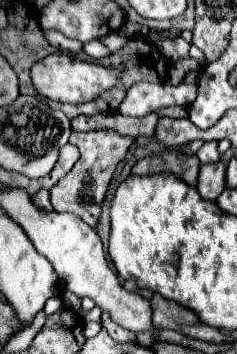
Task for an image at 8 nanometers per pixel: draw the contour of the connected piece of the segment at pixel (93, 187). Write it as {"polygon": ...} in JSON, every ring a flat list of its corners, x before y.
{"polygon":[[110,129,88,131,88,133,72,131,70,143,80,149,80,159,74,165,74,169,68,175,64,175,58,181,58,185,54,185,50,189,50,203,52,203,54,211,76,213,90,227,96,227,96,223,100,219,100,203,108,191,108,185,110,185,116,165,124,159,124,135,110,131]]}

